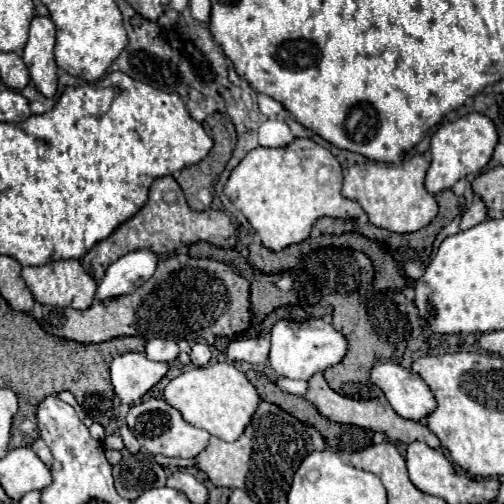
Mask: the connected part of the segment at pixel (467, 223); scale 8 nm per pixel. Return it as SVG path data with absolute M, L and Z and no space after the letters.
M476 199L476 201L472 203L472 207L462 215L460 229L462 229L462 231L464 231L464 229L470 229L470 227L474 227L474 225L486 221L486 219L488 219L488 209L486 209L486 205L484 205L482 199Z

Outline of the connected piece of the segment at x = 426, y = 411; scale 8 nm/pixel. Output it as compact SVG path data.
M394 361L376 363L372 383L384 391L392 409L404 419L420 421L436 409L436 399L424 379Z

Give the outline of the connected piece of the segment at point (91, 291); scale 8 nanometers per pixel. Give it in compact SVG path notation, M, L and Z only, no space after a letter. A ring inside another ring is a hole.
M78 259L68 261L50 261L38 267L24 267L22 277L32 291L34 299L42 305L58 305L58 307L72 307L72 309L88 309L94 301L98 283L86 269L80 265Z

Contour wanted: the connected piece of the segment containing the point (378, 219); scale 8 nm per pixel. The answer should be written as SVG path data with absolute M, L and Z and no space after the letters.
M413 155L399 166L367 160L348 169L342 185L342 195L362 205L370 223L394 233L412 233L426 227L438 213L436 199L426 191L424 177L428 161L422 155Z

